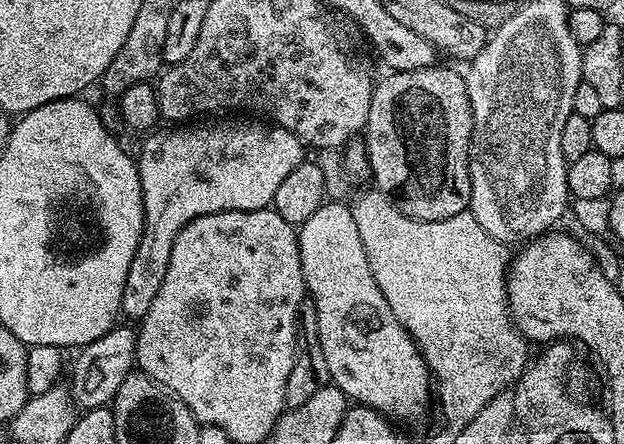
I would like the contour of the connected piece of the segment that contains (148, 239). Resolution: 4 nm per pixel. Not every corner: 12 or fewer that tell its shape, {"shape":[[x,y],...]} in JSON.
{"shape":[[257,118],[173,126],[135,163],[145,225],[121,312],[144,320],[195,218],[270,207],[303,163]]}

